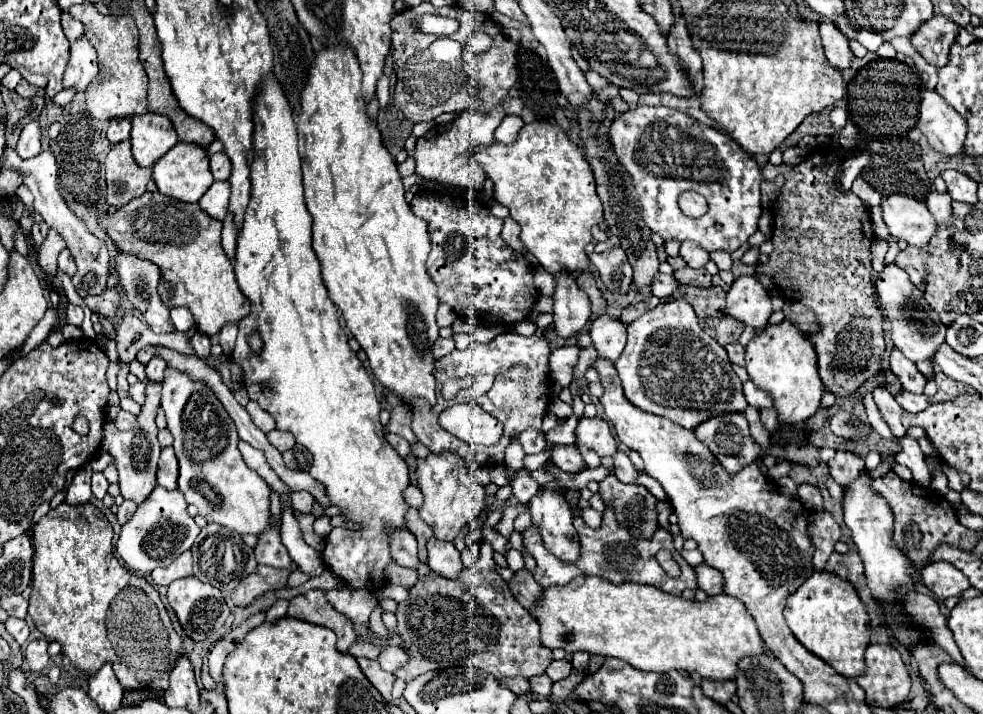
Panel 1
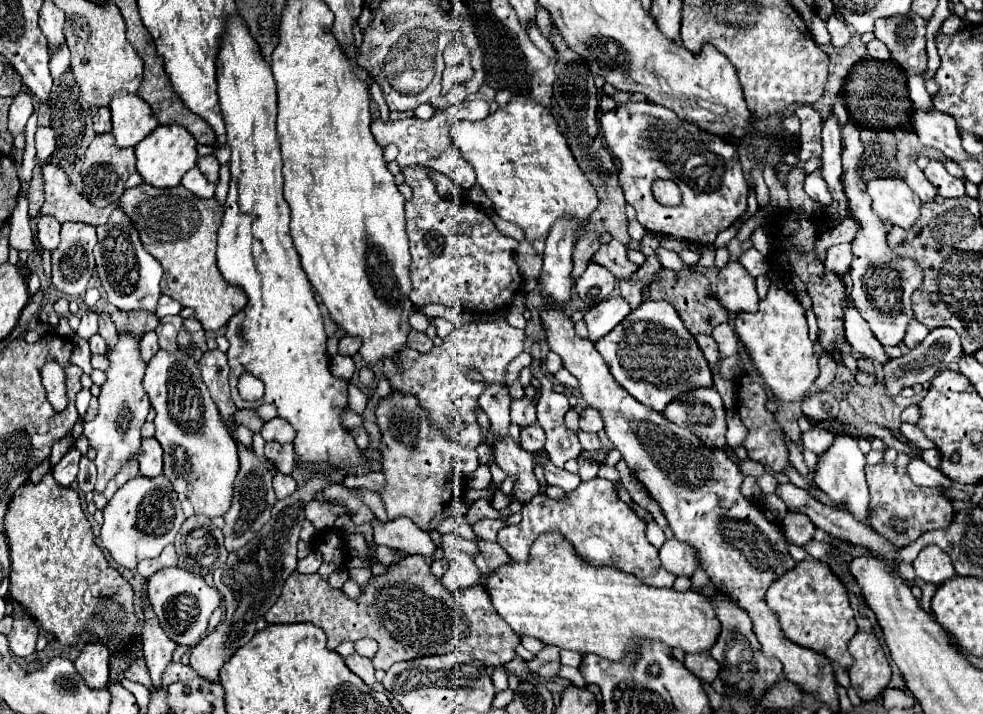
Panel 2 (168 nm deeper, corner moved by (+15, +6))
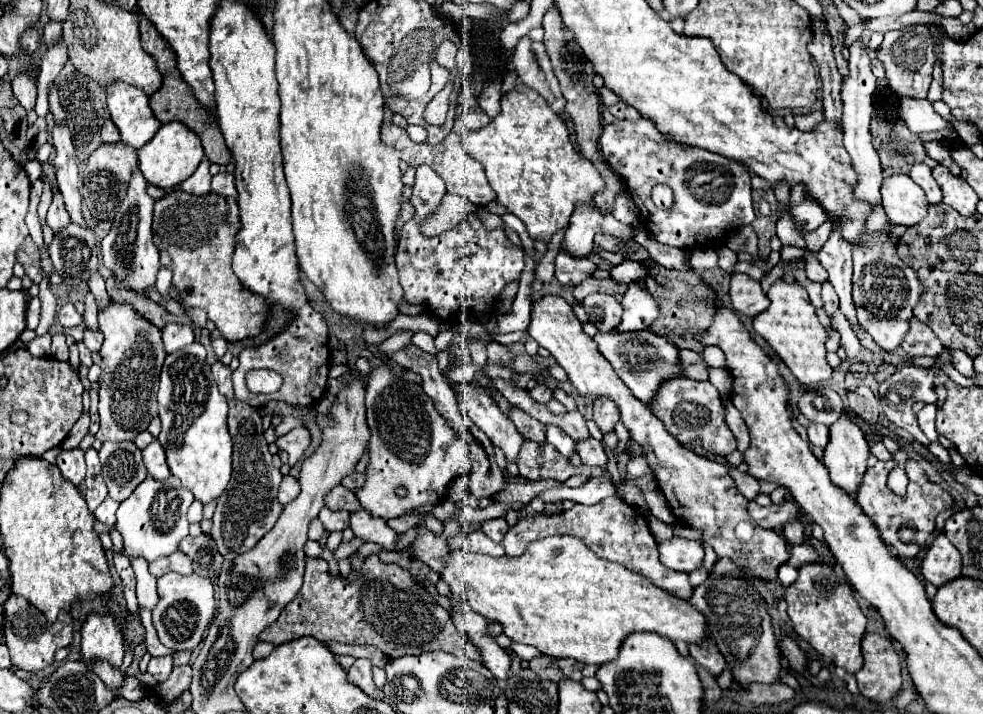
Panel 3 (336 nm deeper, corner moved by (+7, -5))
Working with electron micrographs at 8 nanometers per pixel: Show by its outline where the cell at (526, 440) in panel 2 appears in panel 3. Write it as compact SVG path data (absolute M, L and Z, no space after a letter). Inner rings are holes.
M513 407L511 411L511 421L515 423L517 431L529 439L529 441L537 441L537 443L543 443L545 441L545 425L533 417L529 417L527 413L523 413L521 409Z

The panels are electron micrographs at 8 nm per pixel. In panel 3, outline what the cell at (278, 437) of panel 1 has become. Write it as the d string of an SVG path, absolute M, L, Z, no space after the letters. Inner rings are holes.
M299 427L299 429L289 431L287 435L277 437L275 443L277 443L277 447L279 447L281 451L285 451L285 453L289 455L287 463L289 463L289 465L295 465L295 463L303 457L305 449L309 447L311 435L309 435L309 431L307 431L305 427Z

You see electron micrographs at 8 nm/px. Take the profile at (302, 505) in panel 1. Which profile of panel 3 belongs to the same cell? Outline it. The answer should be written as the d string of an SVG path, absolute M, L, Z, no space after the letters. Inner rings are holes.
M291 475L283 477L281 487L279 487L279 495L277 495L279 503L283 503L283 505L285 505L285 503L293 501L297 495L299 495L299 481L297 481L295 477L291 477Z

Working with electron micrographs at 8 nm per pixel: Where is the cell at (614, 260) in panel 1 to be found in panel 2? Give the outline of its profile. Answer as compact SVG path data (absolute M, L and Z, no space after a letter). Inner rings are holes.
M589 262L587 270L575 280L575 292L587 306L595 306L609 298L615 282L615 276L607 268Z

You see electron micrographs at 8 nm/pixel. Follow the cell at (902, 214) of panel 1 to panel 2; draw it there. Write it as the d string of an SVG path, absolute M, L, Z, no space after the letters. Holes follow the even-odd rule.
M875 178L867 182L867 192L873 198L873 212L881 220L901 228L911 228L917 220L921 200L903 178Z

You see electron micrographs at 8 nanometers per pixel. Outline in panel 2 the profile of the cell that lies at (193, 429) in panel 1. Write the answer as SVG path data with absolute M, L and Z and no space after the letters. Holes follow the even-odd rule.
M181 348L175 352L159 350L147 364L143 388L149 392L157 416L155 438L163 448L163 474L179 494L185 494L195 514L223 516L233 498L233 482L239 470L237 444L225 428L217 406L213 404L197 362Z

